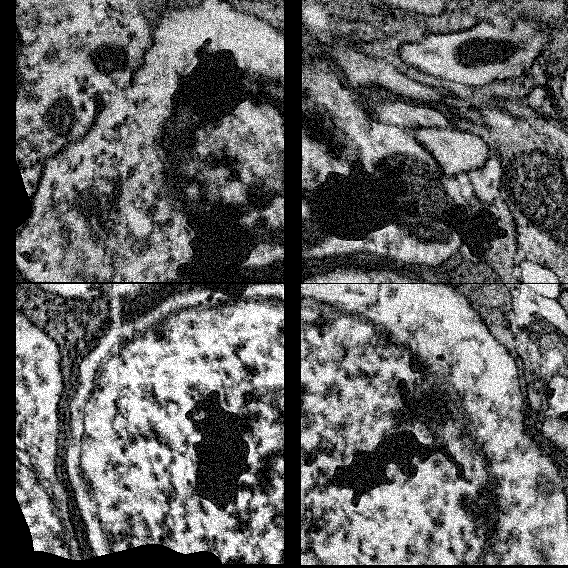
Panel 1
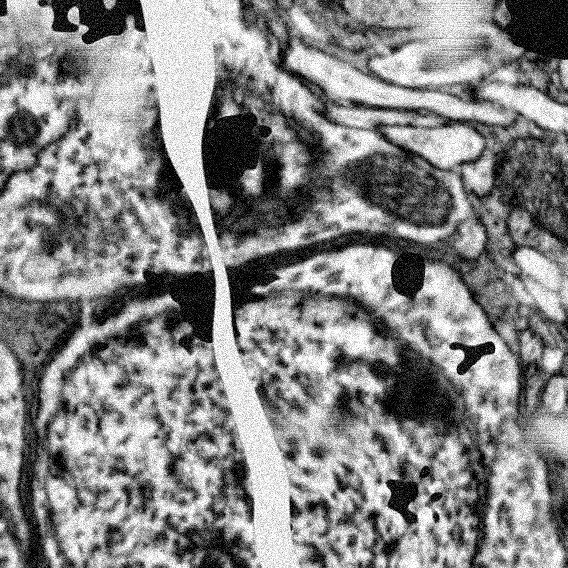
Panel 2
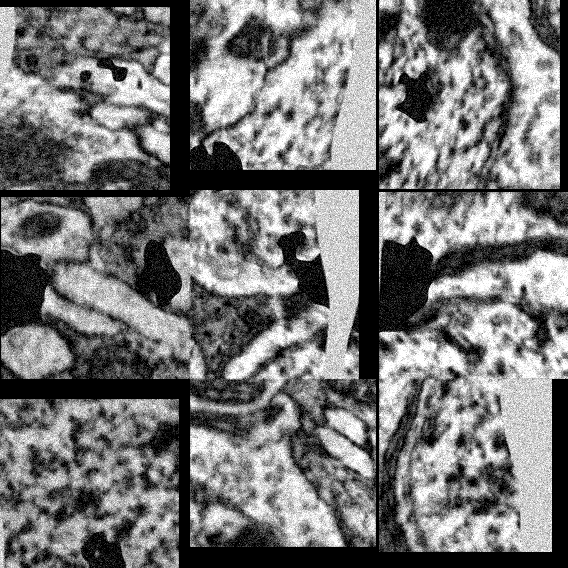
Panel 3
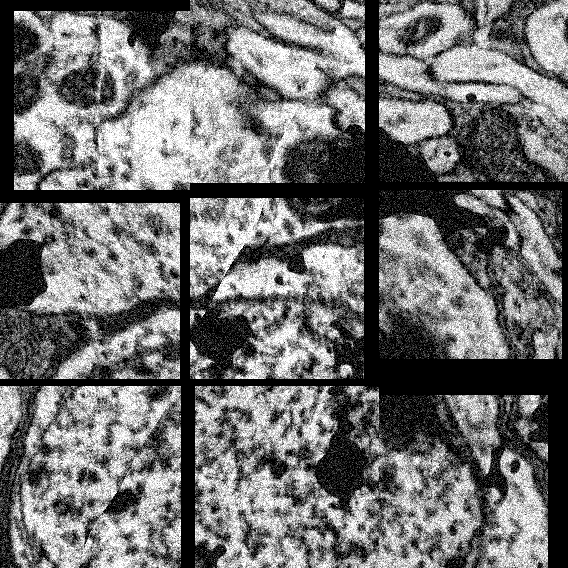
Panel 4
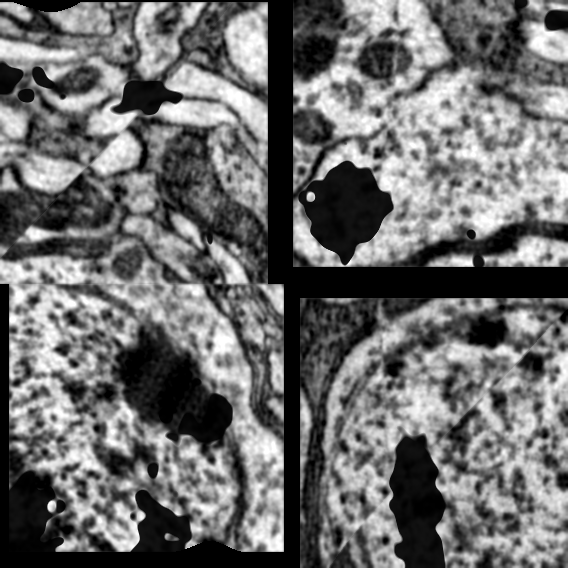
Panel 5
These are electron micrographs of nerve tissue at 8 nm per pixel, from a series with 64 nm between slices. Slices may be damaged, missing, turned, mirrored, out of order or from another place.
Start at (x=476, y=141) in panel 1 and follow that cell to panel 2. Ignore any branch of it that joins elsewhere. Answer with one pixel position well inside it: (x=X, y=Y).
(x=442, y=146)

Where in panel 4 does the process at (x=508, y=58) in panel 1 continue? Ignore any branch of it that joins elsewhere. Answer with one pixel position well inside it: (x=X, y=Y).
(x=426, y=30)

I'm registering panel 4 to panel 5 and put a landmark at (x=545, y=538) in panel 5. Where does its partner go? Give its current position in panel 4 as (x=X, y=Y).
(x=256, y=525)

